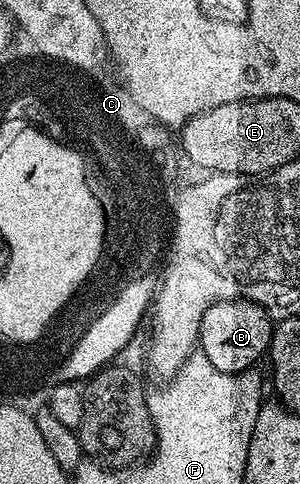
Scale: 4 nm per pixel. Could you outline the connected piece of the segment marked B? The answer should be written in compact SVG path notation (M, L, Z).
M224 300L210 304L208 310L204 310L198 348L218 370L234 375L253 369L257 360L269 353L273 336L274 324L266 309L253 304L251 300Z

